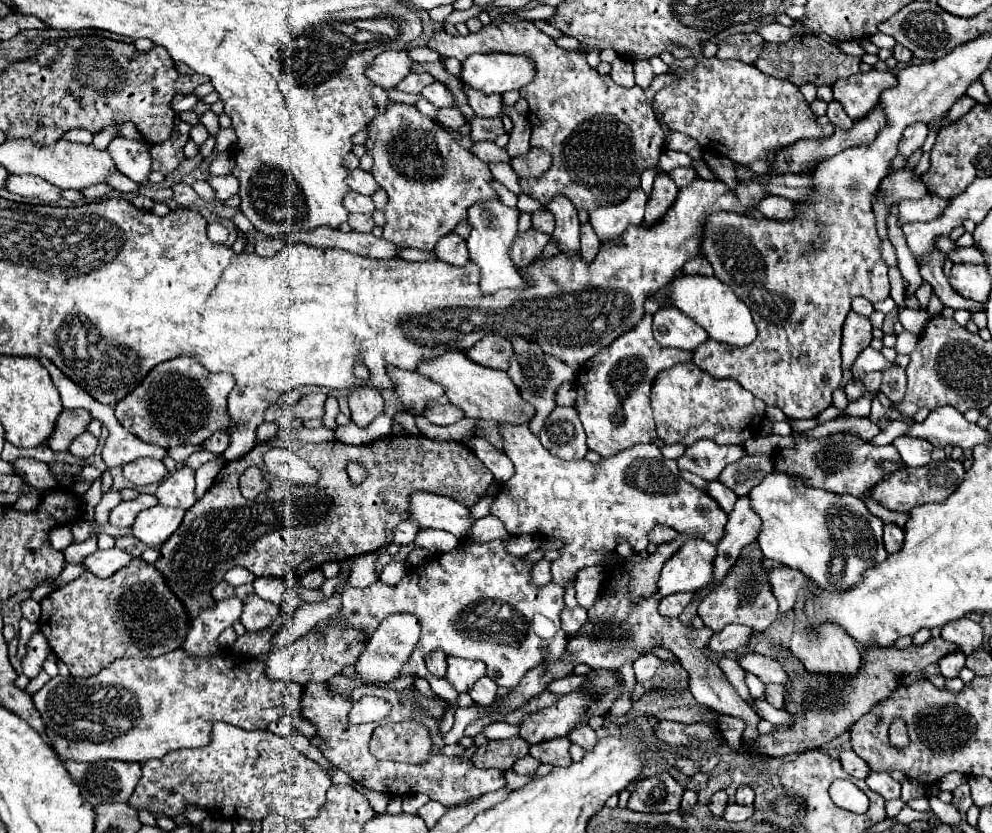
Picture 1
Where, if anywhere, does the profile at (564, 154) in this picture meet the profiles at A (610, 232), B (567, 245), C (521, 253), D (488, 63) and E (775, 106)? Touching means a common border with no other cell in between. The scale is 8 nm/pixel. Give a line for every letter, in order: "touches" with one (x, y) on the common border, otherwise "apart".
A: touches (616, 203)
B: touches (566, 196)
C: apart
D: touches (509, 53)
E: touches (664, 87)

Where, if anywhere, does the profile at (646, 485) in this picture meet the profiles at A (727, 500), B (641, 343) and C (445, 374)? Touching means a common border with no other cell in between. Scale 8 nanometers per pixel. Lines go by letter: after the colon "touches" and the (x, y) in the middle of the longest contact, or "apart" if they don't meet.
A: touches (716, 502)
B: touches (628, 448)
C: touches (514, 423)

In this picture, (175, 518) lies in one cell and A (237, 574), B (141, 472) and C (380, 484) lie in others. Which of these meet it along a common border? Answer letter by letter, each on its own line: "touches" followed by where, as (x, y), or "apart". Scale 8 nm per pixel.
A: apart
B: apart
C: touches (174, 531)

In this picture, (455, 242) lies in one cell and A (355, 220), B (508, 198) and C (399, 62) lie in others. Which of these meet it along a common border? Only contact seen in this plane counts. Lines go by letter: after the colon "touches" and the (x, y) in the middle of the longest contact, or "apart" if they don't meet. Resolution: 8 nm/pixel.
A: apart
B: apart
C: apart

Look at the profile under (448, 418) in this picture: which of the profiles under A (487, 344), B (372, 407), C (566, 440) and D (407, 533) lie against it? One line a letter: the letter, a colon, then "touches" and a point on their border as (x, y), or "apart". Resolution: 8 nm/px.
A: apart
B: apart
C: apart
D: apart

